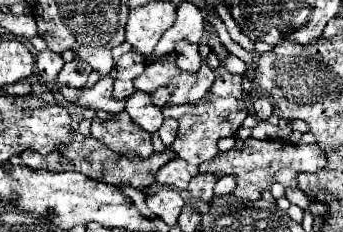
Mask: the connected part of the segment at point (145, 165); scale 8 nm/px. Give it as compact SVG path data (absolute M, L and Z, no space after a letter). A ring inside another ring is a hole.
M75 131L75 135L71 135L71 143L67 147L55 147L55 151L51 155L39 155L37 151L23 151L23 163L33 167L33 169L45 169L45 171L77 171L83 173L89 179L95 179L99 183L107 183L107 185L129 185L133 189L145 191L155 183L155 175L159 171L159 167L167 161L171 161L175 157L175 153L171 149L163 151L163 153L153 153L151 159L139 159L137 155L115 155L113 151L109 151L105 145L101 145L97 139L93 137L83 137L79 131Z

